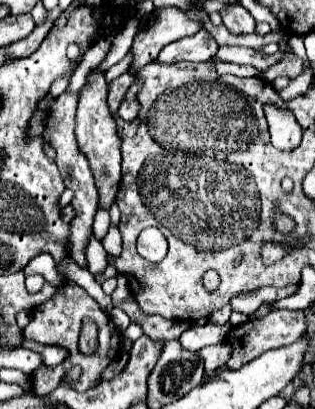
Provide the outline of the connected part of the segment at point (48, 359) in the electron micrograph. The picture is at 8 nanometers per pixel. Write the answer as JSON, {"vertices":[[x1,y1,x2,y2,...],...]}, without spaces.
{"vertices":[[23,341,23,347,37,351,37,353,43,357,43,363,45,363,47,367,51,367,51,365,59,365,59,363,63,363,65,357,67,357,67,351,65,351,63,347,47,347,47,345,31,343,31,341]]}

